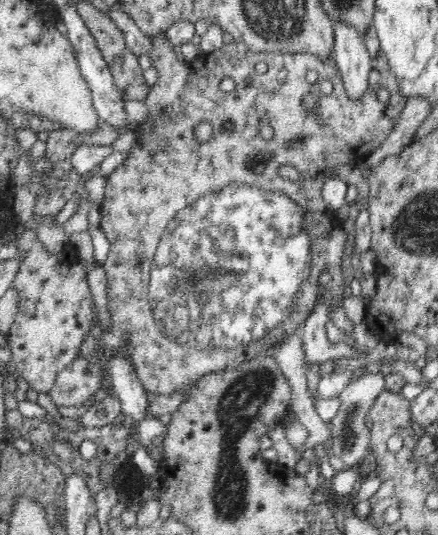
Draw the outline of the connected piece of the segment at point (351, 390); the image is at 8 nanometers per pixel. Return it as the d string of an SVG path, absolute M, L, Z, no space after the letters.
M380 373L359 376L354 378L339 395L341 405L336 417L330 422L332 436L327 448L330 456L343 461L345 467L359 463L370 451L371 433L366 423L374 402L377 402L379 395L385 390L384 378Z

